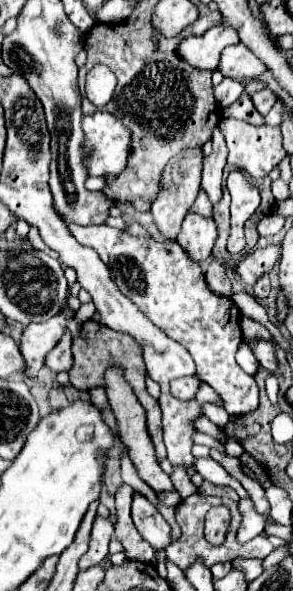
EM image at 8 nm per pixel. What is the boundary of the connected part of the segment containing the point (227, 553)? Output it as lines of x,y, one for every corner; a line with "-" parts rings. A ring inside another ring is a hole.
192,494
192,496
184,498
184,500
176,506
176,522
178,522
178,526
180,526
180,530
182,530
182,536
178,538
178,542
174,542
172,546
166,548
168,560
174,562
180,570
186,570
186,568
188,568
192,562
196,562
196,560
202,560
208,568
212,568
214,564
220,564
220,562
232,562
236,556
260,558
260,560
266,558
266,556
274,550
274,546
268,542
266,536
258,536
258,538
254,538
254,540
250,540
250,542
246,542
246,544
238,544
238,542
236,542
236,530
238,530
238,526
240,526
240,512
238,512
238,508
236,508
236,502
234,502
234,504
230,504
230,502
232,502
230,498
204,496
204,494
-
220,504
224,504
224,506
230,508
230,512
232,512
232,524
230,524
230,532
228,532
228,536
226,536
226,542
224,542
222,546
212,546
212,544
204,538
204,534
202,534
202,530
204,530
204,516
206,516
206,512
208,512
210,508
220,506

